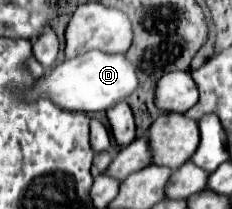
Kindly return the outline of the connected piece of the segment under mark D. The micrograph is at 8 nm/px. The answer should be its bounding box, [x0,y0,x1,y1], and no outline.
[25,50,139,112]

